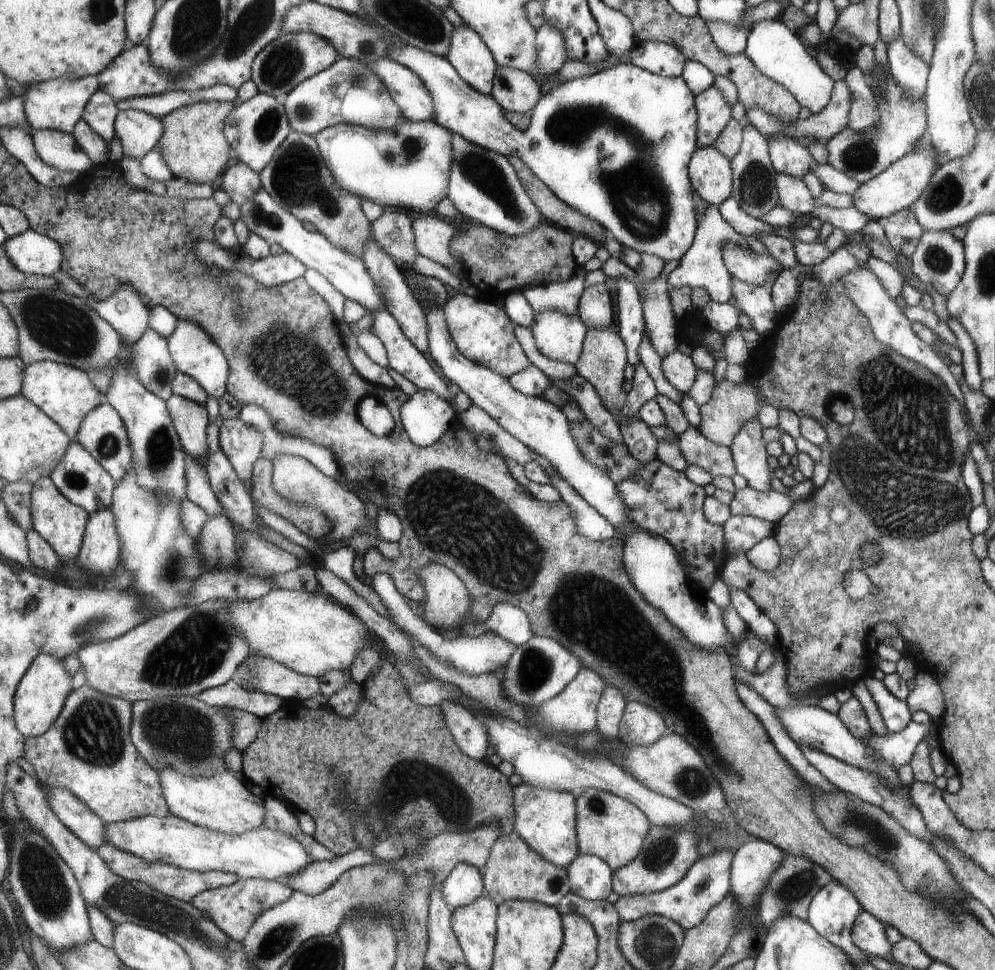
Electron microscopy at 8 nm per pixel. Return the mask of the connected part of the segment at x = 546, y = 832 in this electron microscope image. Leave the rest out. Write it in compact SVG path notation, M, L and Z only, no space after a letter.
M522 783L515 790L514 831L524 838L528 846L548 862L566 868L579 856L576 795L572 792L546 790Z

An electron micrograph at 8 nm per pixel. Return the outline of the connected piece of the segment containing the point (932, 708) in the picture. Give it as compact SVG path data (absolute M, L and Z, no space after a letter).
M919 669L915 674L914 690L907 697L912 712L922 710L930 715L933 722L938 722L944 714L944 694L938 684L938 678L930 672Z

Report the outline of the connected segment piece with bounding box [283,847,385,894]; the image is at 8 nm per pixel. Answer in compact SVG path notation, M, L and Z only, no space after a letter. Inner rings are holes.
M360 847L337 856L334 860L312 861L304 870L288 876L283 883L294 891L300 890L304 894L320 894L326 888L330 888L332 883L349 868L366 864L382 864L382 862L385 860L376 858L372 851Z

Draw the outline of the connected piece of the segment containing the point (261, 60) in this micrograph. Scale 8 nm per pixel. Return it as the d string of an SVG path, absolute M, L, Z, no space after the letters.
M282 32L255 57L251 67L251 80L256 83L259 92L283 99L296 85L327 69L338 57L339 52L332 46L332 42L318 34Z

